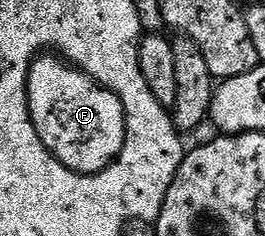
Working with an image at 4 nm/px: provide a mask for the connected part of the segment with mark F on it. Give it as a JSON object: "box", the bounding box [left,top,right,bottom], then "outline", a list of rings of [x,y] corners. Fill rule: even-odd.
{"box":[27,53,128,175],"outline":[[[53,53],[36,57],[31,64],[27,76],[27,100],[30,120],[34,122],[39,140],[55,160],[75,175],[98,174],[105,170],[107,159],[117,159],[122,146],[124,150],[127,145],[128,117],[118,96]],[[105,150],[108,158],[104,160],[101,154]]]}

